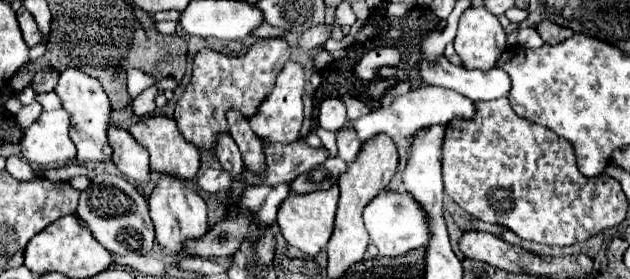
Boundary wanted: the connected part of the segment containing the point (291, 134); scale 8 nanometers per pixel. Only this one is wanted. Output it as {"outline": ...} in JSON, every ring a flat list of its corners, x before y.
{"outline":[[289,60,279,72,275,88,271,90,267,100,263,100,263,104,259,104,259,112,255,116,251,116,251,120,249,120,251,128,261,138,263,144,273,144,273,142,289,144,299,138,301,122,303,122,303,100,301,100,303,88,305,88,305,70,299,62]]}

